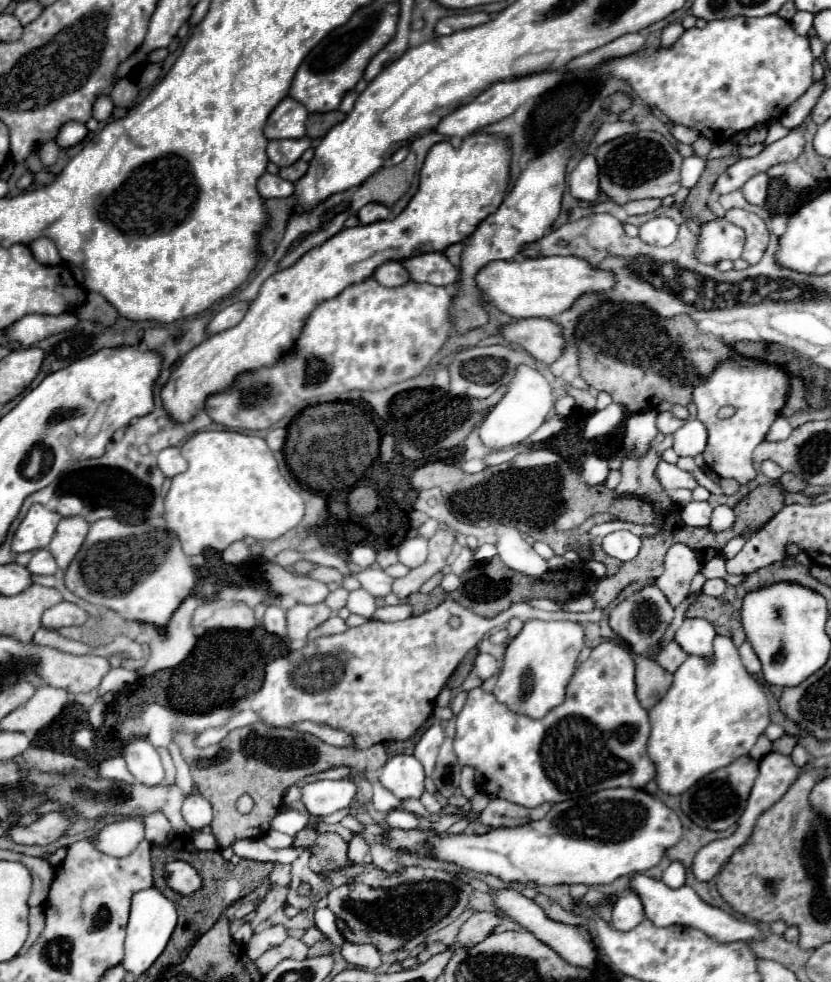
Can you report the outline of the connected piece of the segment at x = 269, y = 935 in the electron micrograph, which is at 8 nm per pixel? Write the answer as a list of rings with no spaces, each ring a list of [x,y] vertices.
[[[271,925],[267,929],[263,929],[261,933],[255,933],[251,937],[251,941],[245,945],[245,951],[249,955],[249,959],[259,959],[263,955],[263,951],[281,945],[287,939],[287,929],[283,925]]]

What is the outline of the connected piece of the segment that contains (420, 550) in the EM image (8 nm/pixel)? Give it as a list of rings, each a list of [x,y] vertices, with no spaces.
[[[405,539],[399,545],[399,561],[407,567],[417,567],[427,559],[427,541],[425,539]]]

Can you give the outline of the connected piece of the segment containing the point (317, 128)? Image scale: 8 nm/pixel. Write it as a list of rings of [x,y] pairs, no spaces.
[[[329,111],[329,113],[311,113],[307,119],[307,137],[321,139],[331,127],[335,127],[339,121],[345,119],[345,113],[341,111]]]

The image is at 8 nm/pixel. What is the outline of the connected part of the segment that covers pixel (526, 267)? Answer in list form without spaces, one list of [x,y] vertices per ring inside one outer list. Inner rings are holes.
[[[517,257],[511,261],[491,261],[477,273],[475,281],[489,303],[515,319],[551,319],[567,311],[579,295],[587,291],[609,291],[615,285],[615,279],[609,273],[593,269],[587,261],[577,257]]]

